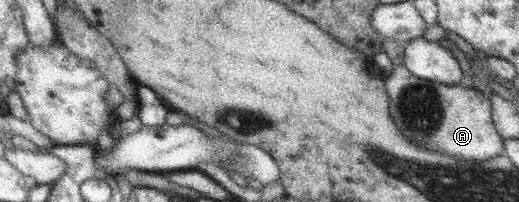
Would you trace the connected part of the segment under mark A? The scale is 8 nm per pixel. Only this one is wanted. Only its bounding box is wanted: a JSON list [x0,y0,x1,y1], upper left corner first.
[383,65,503,161]

